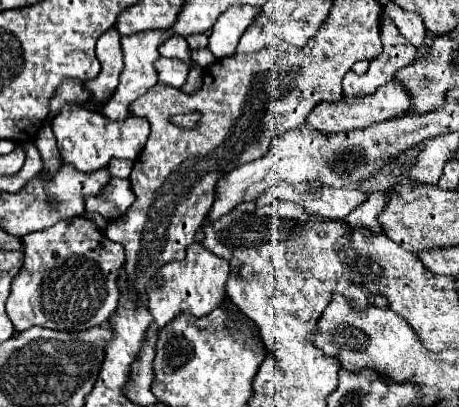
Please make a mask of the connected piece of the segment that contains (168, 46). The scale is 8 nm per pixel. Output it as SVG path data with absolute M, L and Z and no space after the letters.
M171 35L167 41L161 43L159 47L159 53L163 57L175 57L175 59L183 59L185 63L189 63L189 47L187 47L187 41L181 37L181 35Z

